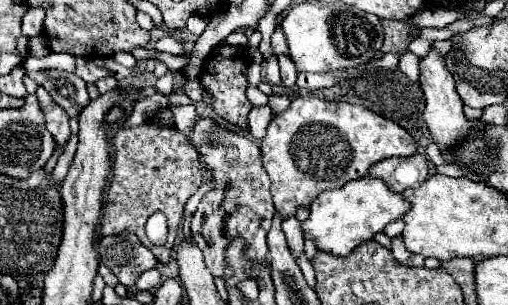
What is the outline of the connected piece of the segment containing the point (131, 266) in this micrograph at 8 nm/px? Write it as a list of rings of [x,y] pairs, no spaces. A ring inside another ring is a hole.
[[[134,233],[110,235],[98,239],[98,253],[100,261],[126,287],[132,287],[142,271],[148,271],[158,265],[152,251],[144,247]]]

